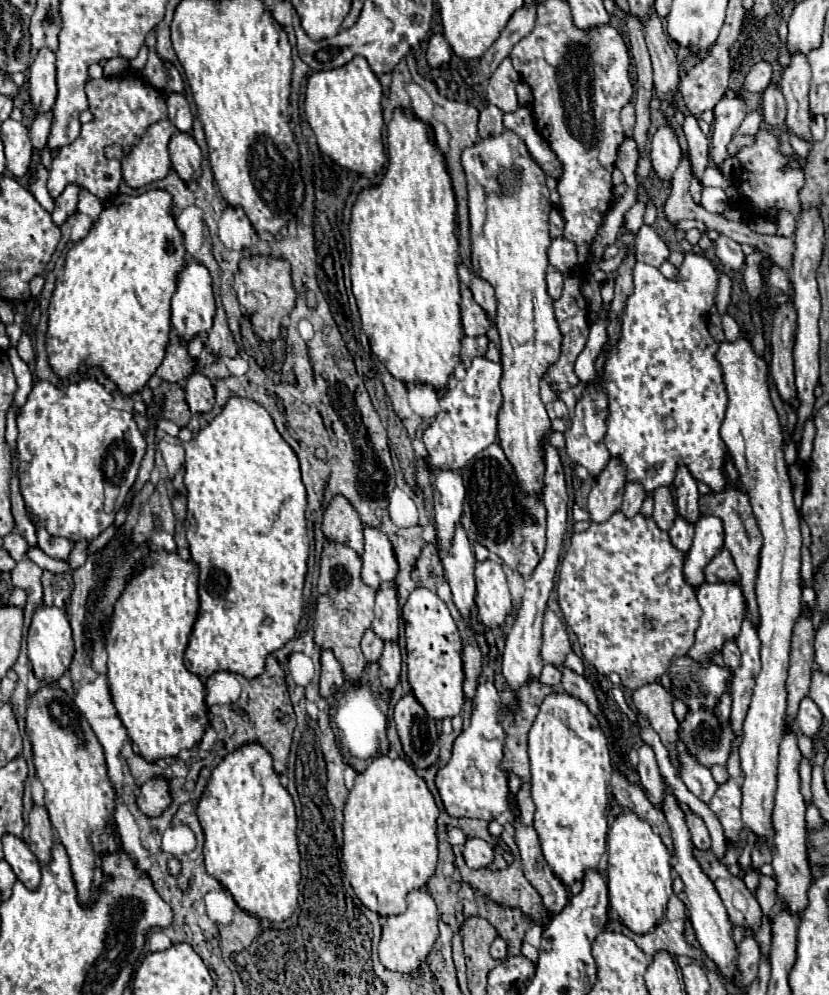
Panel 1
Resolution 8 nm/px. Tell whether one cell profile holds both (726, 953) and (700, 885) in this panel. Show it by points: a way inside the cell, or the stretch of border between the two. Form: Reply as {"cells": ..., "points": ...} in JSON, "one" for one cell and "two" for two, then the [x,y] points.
{"cells":"one","points":[[718,946],[704,915]]}

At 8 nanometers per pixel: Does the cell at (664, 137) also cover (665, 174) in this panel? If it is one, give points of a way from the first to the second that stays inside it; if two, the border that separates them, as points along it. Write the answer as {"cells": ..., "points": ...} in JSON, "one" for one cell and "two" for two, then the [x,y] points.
{"cells":"one","points":[[671,161]]}

